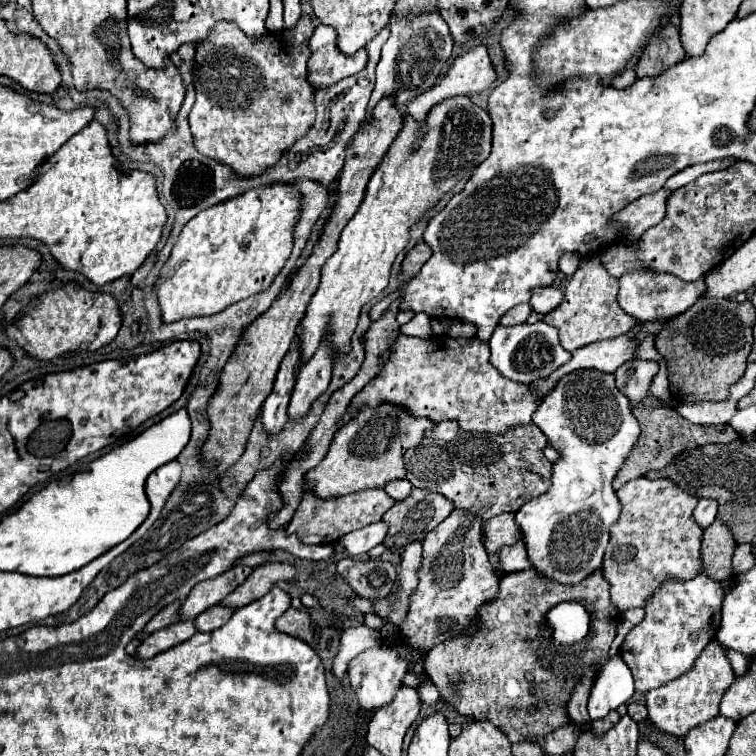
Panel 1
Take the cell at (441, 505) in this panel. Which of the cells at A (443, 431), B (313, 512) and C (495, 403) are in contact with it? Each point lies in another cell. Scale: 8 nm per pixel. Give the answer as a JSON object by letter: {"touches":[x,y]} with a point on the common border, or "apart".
{"A":"apart","B":{"touches":[387,510]},"C":"apart"}

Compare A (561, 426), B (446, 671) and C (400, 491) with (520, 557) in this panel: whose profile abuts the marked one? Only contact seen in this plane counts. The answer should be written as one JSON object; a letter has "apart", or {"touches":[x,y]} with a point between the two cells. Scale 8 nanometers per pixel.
{"A":{"touches":[526,551]},"B":{"touches":[517,570]},"C":"apart"}

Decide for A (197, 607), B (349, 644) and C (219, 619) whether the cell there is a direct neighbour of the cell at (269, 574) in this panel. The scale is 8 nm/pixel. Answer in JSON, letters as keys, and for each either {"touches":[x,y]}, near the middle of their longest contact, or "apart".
{"A":{"touches":[236,587]},"B":"apart","C":{"touches":[227,606]}}

